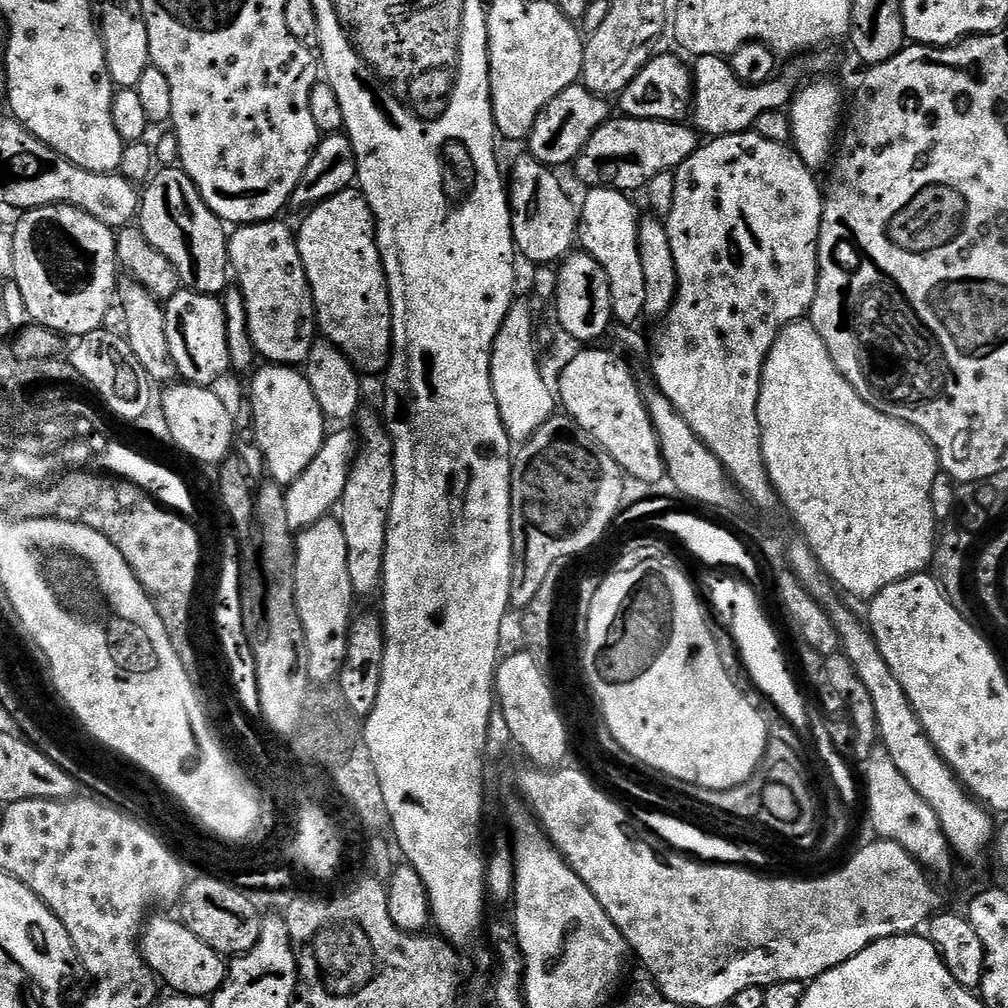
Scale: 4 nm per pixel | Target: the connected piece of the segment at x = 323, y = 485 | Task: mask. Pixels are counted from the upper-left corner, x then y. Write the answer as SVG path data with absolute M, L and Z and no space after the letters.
M348 426L341 428L344 428L341 432L329 431L325 435L322 450L318 450L314 462L310 462L310 466L306 466L306 470L302 470L302 474L298 474L298 478L284 488L286 522L290 522L290 530L294 534L304 532L314 526L314 522L325 519L331 513L328 511L339 505L342 492L346 490L352 464L356 461L358 436Z

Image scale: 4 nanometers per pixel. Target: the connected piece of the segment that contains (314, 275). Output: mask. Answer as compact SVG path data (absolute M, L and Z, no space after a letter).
M350 187L326 198L321 204L312 205L305 216L308 217L298 227L296 245L302 258L302 266L306 270L312 301L316 304L319 331L352 361L357 371L364 374L383 373L387 369L387 362L392 359L392 350L391 347L384 346L380 352L384 361L372 360L372 328L391 329L392 307L388 293L388 275L384 273L376 241L376 219L372 208L366 202L363 192Z

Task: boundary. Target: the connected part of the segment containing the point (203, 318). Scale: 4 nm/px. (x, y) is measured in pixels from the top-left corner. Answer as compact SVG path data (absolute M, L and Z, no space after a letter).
M181 290L173 294L163 307L166 339L177 373L190 384L215 385L215 380L230 368L226 350L226 314L223 303L217 297L207 296L205 292Z

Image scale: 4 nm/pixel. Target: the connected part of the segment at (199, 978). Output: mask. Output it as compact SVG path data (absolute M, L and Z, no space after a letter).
M168 914L153 915L145 923L140 938L140 950L153 974L167 987L169 984L173 993L181 996L211 998L228 977L225 957L219 956L210 946L206 946L206 942L202 942L202 938L198 938L198 934L191 932L179 919L171 920Z

